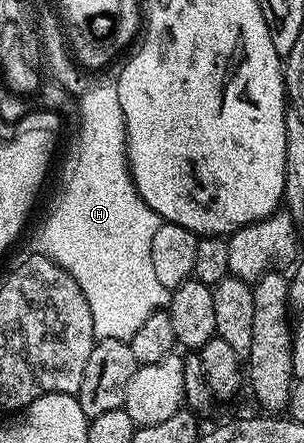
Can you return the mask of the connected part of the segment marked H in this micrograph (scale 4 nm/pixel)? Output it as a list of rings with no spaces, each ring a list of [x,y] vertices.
[[[96,86],[85,97],[84,126],[81,148],[75,152],[77,164],[73,176],[61,195],[61,200],[53,207],[45,228],[41,231],[40,250],[49,259],[63,268],[79,285],[87,305],[91,309],[93,333],[97,339],[123,339],[128,341],[137,330],[151,317],[151,313],[168,308],[170,288],[159,285],[151,262],[151,241],[163,222],[139,197],[133,179],[129,175],[129,162],[125,148],[125,122],[123,109],[119,106],[119,93],[111,87]]]

